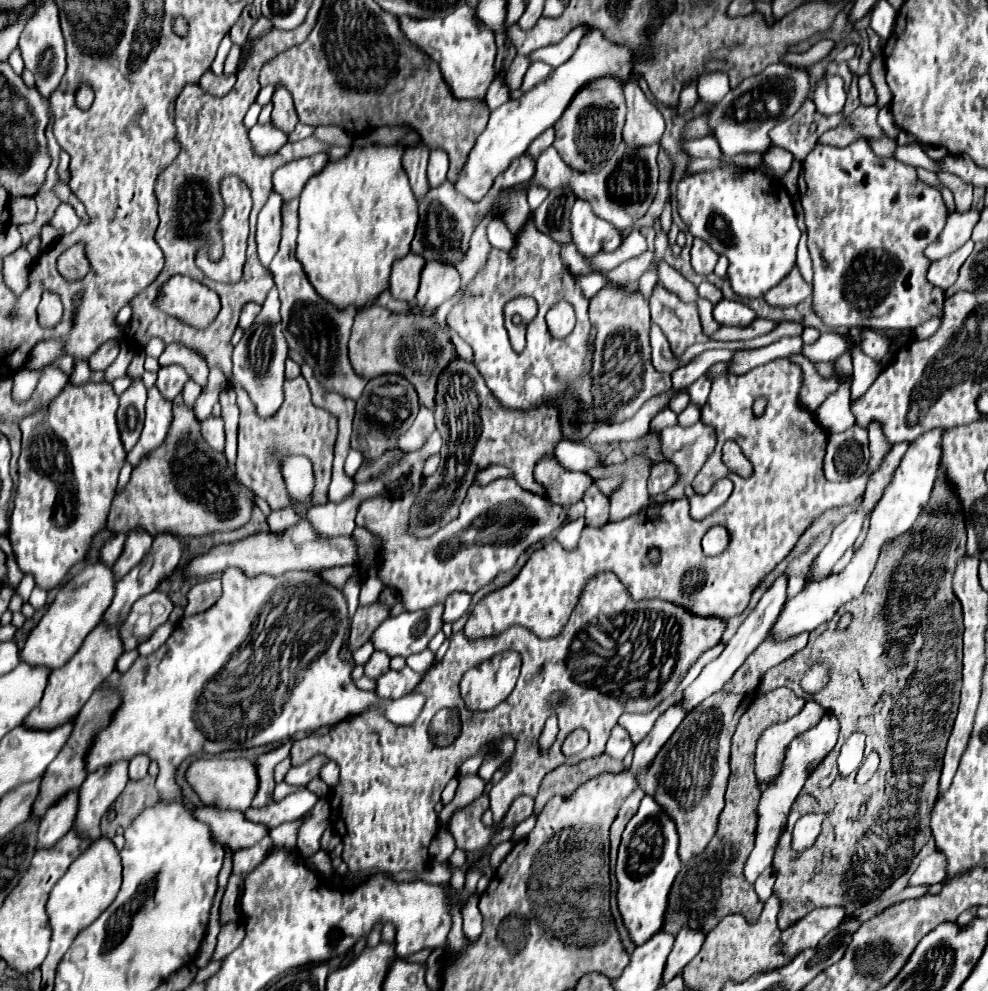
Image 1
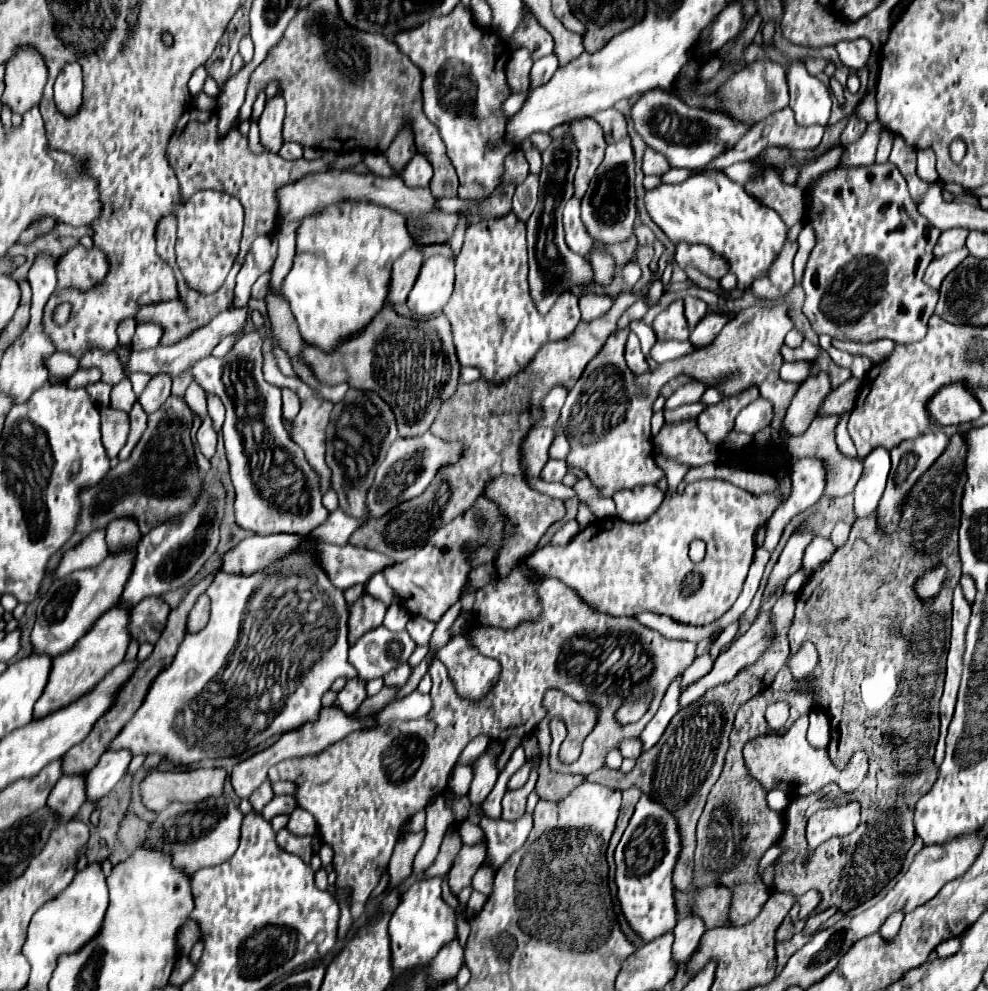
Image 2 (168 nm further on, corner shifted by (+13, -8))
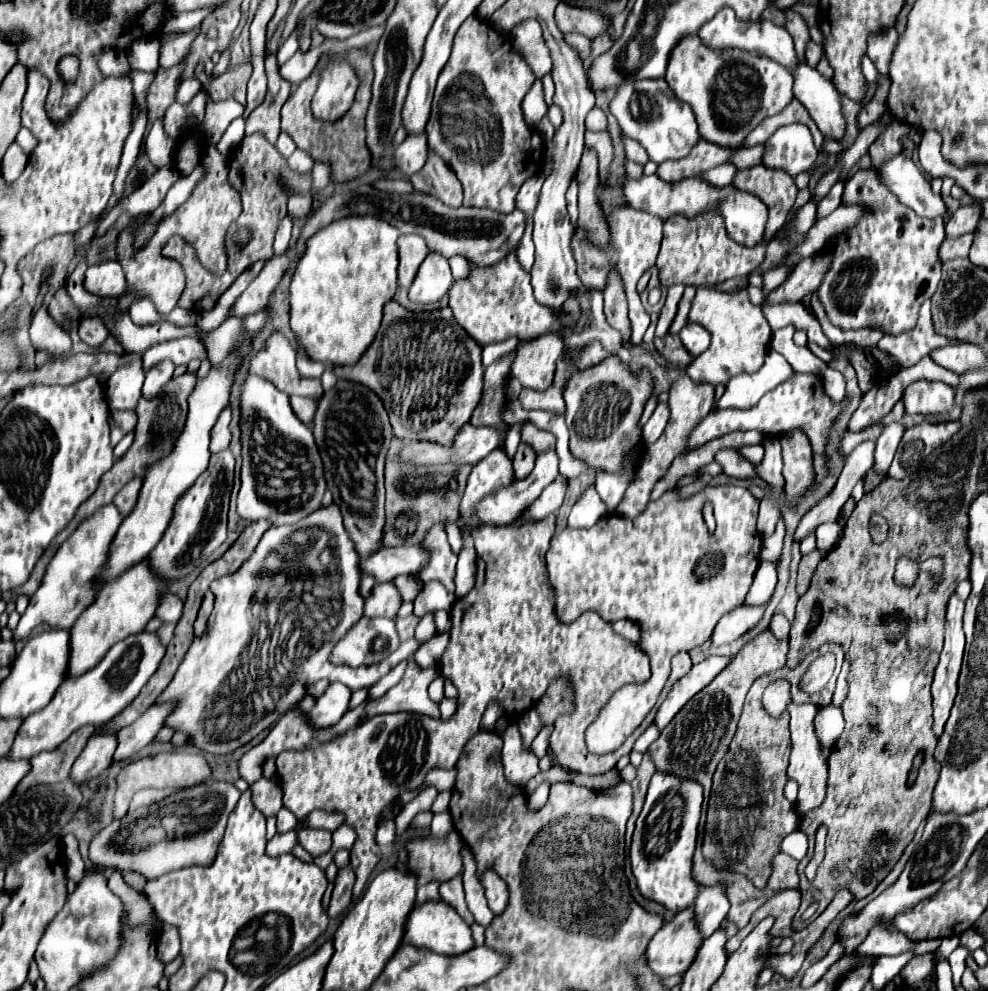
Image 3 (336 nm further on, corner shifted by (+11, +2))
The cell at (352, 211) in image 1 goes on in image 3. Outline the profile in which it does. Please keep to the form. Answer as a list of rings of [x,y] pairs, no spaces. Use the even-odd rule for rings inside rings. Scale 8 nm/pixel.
[[[373,216],[343,218],[321,228],[307,242],[307,252],[295,268],[291,282],[291,332],[295,342],[305,350],[307,358],[315,362],[329,362],[333,366],[355,364],[373,342],[383,306],[391,302],[397,290],[397,236],[399,230],[389,222]]]

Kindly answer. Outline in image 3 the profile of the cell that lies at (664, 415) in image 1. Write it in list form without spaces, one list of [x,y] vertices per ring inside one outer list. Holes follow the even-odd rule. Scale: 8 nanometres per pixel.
[[[661,402],[661,404],[657,404],[649,422],[643,426],[643,432],[641,432],[643,444],[653,444],[663,434],[667,422],[669,422],[669,404]]]

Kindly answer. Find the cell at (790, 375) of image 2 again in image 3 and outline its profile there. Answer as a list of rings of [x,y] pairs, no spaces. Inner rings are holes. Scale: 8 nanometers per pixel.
[[[769,350],[761,370],[731,378],[731,382],[725,386],[725,394],[721,396],[721,400],[715,402],[715,410],[749,408],[757,404],[767,390],[773,390],[777,384],[785,382],[789,374],[793,374],[791,364],[785,362],[779,352]]]

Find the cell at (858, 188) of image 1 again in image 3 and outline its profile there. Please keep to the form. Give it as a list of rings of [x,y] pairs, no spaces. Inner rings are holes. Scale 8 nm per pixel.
[[[857,170],[855,176],[845,182],[843,204],[863,204],[869,212],[857,222],[855,228],[835,238],[825,246],[829,254],[833,254],[833,266],[829,274],[825,274],[825,282],[819,286],[819,298],[825,306],[829,320],[841,330],[857,330],[857,328],[877,328],[885,334],[901,334],[911,330],[917,322],[919,306],[925,298],[931,298],[941,282],[941,258],[939,246],[945,238],[945,222],[943,218],[921,218],[913,214],[907,206],[901,206],[869,170]]]

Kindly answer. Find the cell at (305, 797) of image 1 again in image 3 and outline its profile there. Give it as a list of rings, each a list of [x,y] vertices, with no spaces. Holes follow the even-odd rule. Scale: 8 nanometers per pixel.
[[[279,810],[277,814],[277,832],[289,832],[295,830],[297,826],[297,818],[293,818],[293,814],[289,814],[289,810]]]

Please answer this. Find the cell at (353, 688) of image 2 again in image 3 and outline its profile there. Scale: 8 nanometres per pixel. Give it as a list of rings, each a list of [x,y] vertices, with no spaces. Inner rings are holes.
[[[339,682],[331,684],[323,696],[315,700],[315,706],[305,714],[307,724],[315,730],[335,726],[341,720],[341,714],[347,712],[351,690]]]

